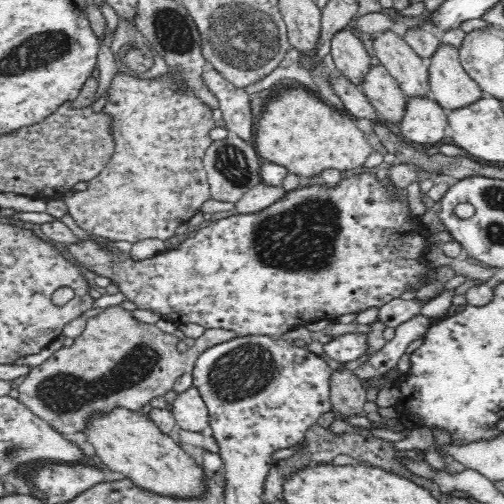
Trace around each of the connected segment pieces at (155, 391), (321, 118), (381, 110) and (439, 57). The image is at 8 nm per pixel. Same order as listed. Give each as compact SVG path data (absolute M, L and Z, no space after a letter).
M119 305L113 307L106 307L103 311L93 317L89 317L85 321L83 331L73 338L73 344L68 347L61 347L57 351L47 358L43 363L38 366L32 367L31 371L25 376L24 381L18 386L18 400L30 409L34 415L38 416L47 422L55 431L60 432L82 432L84 430L84 422L86 418L92 414L92 412L106 412L106 410L112 410L114 406L121 406L128 410L138 411L144 404L148 404L152 398L156 398L158 395L166 394L167 390L173 388L174 382L177 380L178 375L192 373L193 368L198 356L200 356L205 350L208 350L211 346L216 346L221 342L228 342L230 339L236 337L234 331L227 331L224 329L206 329L204 334L195 339L194 344L188 347L184 352L179 352L176 344L178 344L178 338L173 334L170 335L162 330L158 329L156 325L146 324L132 317L129 310L122 309Z
M305 86L284 87L274 96L269 96L267 103L266 108L260 112L256 139L253 144L261 160L285 166L289 172L308 178L308 176L320 175L320 172L326 168L336 168L340 171L358 168L364 164L368 155L374 150L366 134L354 124L356 121L354 118L342 110L338 111L330 103L320 99L316 92Z
M384 65L370 66L364 78L360 78L358 86L380 120L399 123L402 121L406 111L406 94Z
M440 42L427 61L431 96L446 112L469 106L484 95L461 65L458 47Z

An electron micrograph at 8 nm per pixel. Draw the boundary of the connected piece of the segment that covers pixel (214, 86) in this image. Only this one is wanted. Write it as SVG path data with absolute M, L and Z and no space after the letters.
M216 69L203 72L203 79L220 103L225 126L238 138L251 144L254 116L249 94L245 89L232 85Z

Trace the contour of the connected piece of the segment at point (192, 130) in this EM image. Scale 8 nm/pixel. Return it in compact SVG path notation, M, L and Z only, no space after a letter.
M167 65L167 70L157 75L157 77L152 78L134 77L117 70L106 89L106 93L104 94L106 100L104 100L105 106L103 107L102 114L111 117L110 133L112 133L112 139L114 139L112 156L108 164L104 167L104 170L87 182L87 189L77 193L66 192L60 196L65 201L72 218L90 236L109 242L126 240L126 242L134 243L138 242L138 240L144 240L144 238L160 238L160 240L164 241L166 238L172 238L176 234L176 228L192 218L194 214L200 211L200 206L211 198L207 174L202 162L206 149L214 141L209 133L216 126L213 118L213 110L205 102L200 100L200 97L195 93L195 88L187 84L187 80L183 76L184 72L179 70L179 66Z

